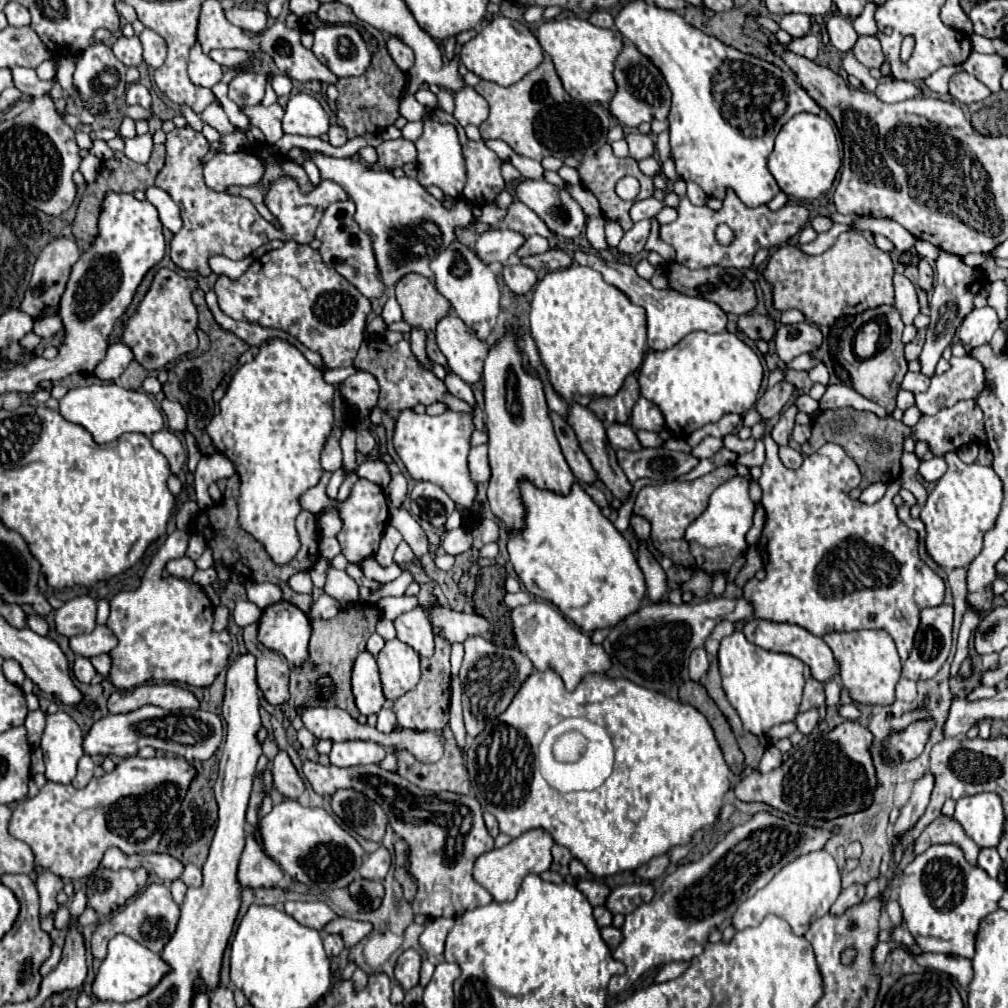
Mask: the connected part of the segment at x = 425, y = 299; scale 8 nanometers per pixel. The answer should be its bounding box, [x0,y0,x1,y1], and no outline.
[395,274,451,368]

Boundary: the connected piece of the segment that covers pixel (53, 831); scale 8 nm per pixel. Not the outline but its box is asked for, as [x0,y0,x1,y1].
[9,756,195,880]

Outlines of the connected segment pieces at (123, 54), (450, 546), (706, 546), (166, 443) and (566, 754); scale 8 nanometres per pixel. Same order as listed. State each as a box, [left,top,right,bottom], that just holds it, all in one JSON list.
[[113,36,143,66],[441,528,473,554],[685,476,755,572],[151,430,187,474],[553,730,586,761]]

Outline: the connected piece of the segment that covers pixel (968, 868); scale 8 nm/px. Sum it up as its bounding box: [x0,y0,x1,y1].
[899,844,1005,958]

